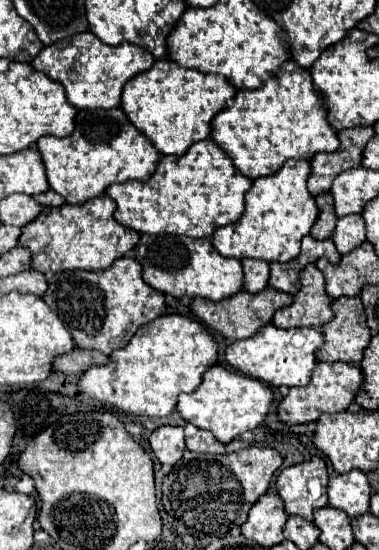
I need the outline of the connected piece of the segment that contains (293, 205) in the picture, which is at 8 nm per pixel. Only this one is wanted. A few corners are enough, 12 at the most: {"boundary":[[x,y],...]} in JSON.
{"boundary":[[308,160],[246,192],[240,220],[216,228],[226,258],[288,262],[316,222]]}

